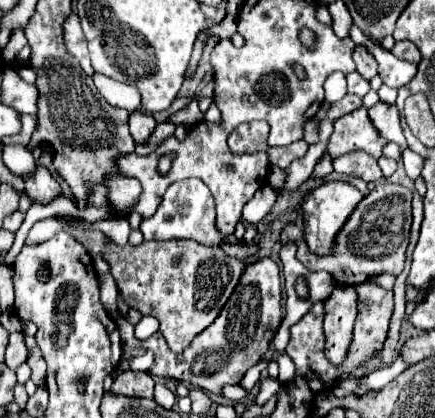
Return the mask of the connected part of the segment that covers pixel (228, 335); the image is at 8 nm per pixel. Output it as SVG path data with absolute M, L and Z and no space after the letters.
M261 258L245 268L239 280L239 288L235 288L231 300L225 304L217 320L209 328L205 328L199 336L195 336L195 340L179 354L169 349L159 331L147 340L137 340L133 334L133 326L125 318L119 318L117 326L121 332L123 346L143 348L154 353L155 362L151 366L153 376L189 382L193 386L221 394L221 388L225 384L239 384L243 374L263 358L271 338L275 336L281 324L279 320L281 320L279 266L271 258Z

